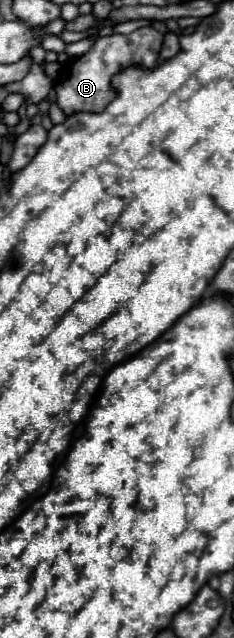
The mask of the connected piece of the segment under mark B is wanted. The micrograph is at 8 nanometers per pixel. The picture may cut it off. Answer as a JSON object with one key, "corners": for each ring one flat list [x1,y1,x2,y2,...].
{"corners":[[138,28,126,36,110,34,110,36,98,38,96,44,84,56,76,58,68,66,66,78,60,84,56,84,58,106,62,108,66,116,72,116,78,112,92,112,92,114,102,112,118,96,118,90,112,86,112,78,130,66,152,70,158,64,162,42,164,42,164,36,154,28]]}

